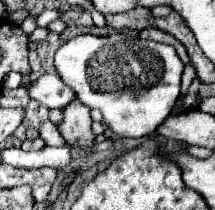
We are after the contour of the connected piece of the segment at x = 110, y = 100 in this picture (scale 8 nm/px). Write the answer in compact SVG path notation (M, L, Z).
M122 30L110 36L76 36L60 46L54 64L60 78L76 90L78 100L92 108L98 108L104 116L106 126L122 138L144 138L156 132L156 128L170 116L172 106L180 96L180 80L184 72L184 62L178 58L174 46L142 40L136 30Z

